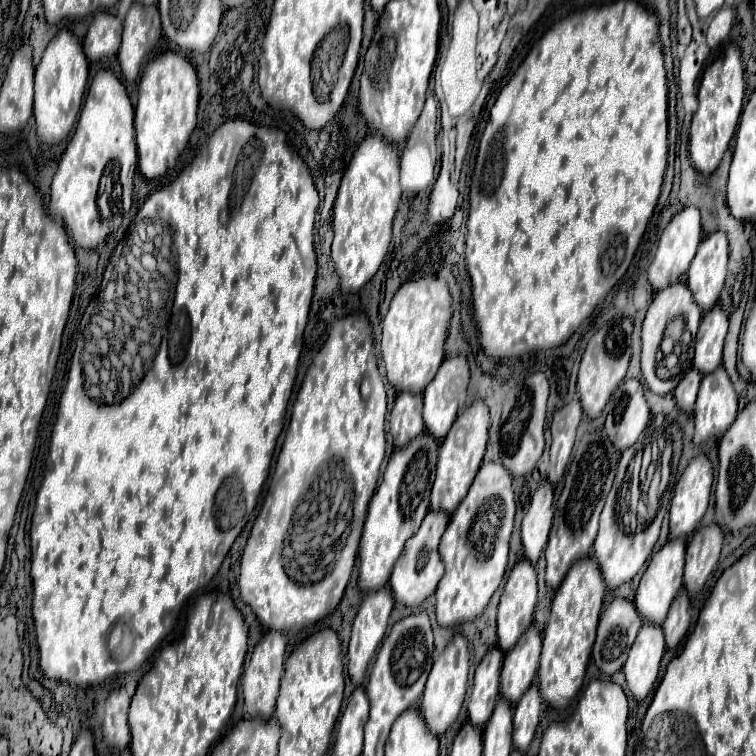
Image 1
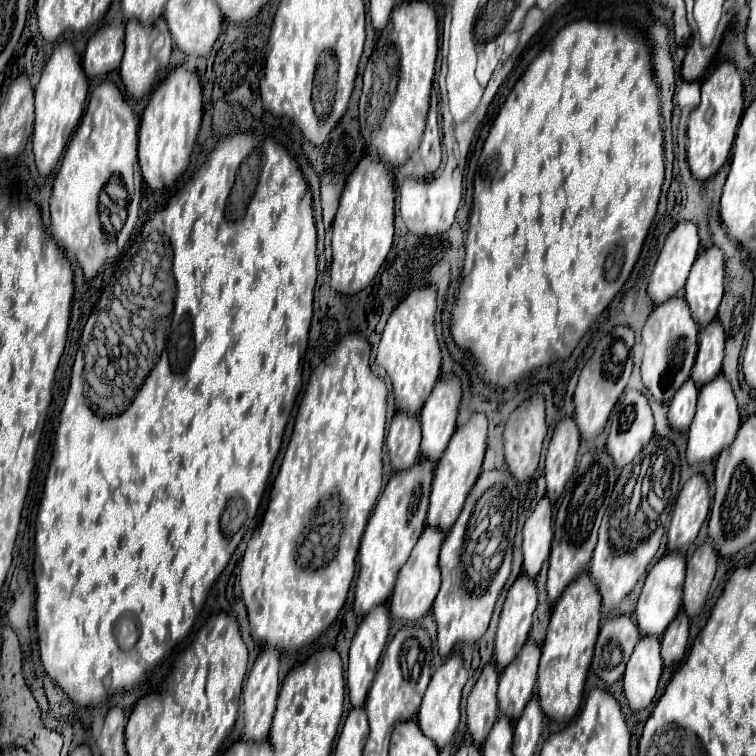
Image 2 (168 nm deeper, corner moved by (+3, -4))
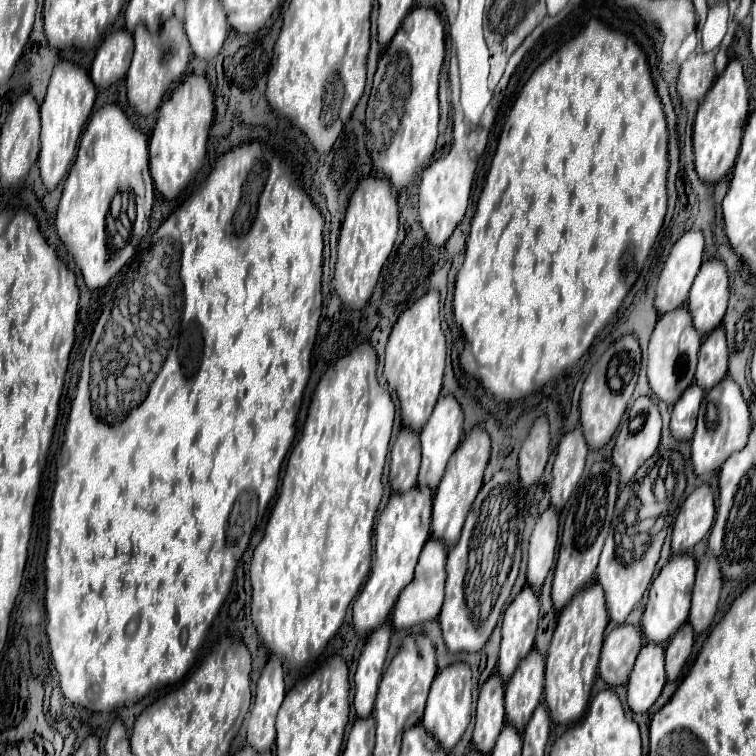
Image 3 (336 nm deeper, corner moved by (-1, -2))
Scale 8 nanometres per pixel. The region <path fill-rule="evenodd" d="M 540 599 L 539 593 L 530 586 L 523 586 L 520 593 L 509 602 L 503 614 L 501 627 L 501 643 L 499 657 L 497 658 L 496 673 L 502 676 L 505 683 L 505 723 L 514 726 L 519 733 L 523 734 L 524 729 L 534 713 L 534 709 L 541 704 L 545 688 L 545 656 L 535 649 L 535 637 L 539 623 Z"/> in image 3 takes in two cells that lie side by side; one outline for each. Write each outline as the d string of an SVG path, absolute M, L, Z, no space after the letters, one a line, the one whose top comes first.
M527 585L523 586L521 592L506 606L505 613L503 614L502 638L496 669L496 673L500 674L505 682L509 681L514 675L514 671L518 669L520 661L526 658L532 649L535 649L534 644L539 623L539 610L539 593Z
M532 649L505 683L505 723L523 734L534 709L541 704L544 688L545 656Z

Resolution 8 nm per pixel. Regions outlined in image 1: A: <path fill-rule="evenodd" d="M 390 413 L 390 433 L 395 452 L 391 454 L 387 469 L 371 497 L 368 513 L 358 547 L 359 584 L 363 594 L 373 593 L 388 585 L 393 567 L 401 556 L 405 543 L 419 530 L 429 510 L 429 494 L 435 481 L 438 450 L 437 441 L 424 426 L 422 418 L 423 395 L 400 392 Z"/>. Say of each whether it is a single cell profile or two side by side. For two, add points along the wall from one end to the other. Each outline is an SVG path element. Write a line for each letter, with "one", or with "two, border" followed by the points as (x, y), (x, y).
A: two, border (425, 431), (415, 437), (404, 448), (396, 449)

